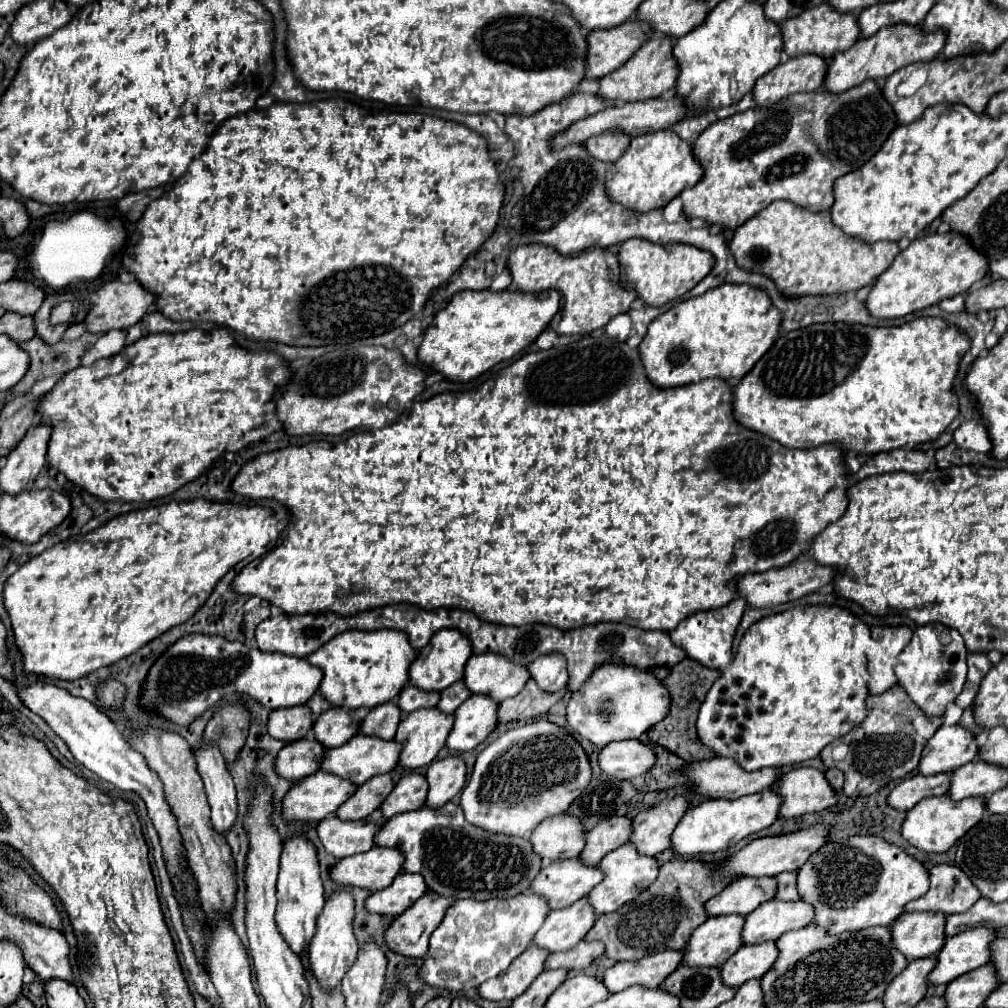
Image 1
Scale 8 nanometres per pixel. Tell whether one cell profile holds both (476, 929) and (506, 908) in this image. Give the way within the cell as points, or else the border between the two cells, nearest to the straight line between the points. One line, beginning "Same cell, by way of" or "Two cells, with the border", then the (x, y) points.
Same cell, by way of (493, 932)

